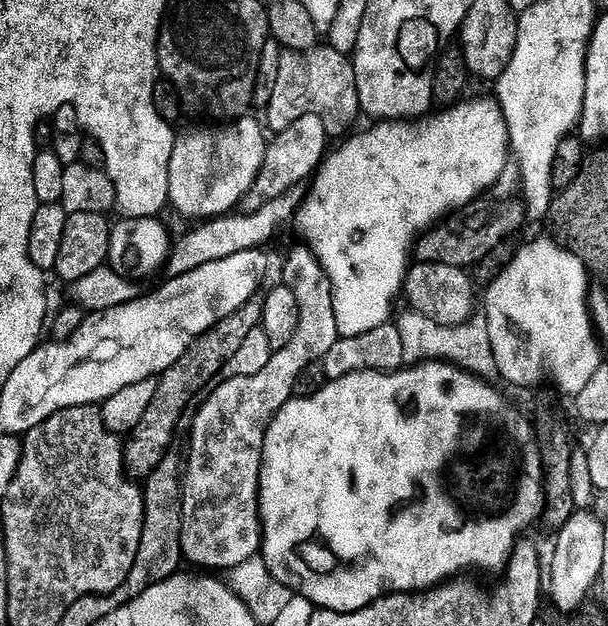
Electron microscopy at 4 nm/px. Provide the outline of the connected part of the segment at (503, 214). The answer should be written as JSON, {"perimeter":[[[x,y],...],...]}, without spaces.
{"perimeter":[[[520,195],[489,199],[478,198],[472,204],[466,205],[461,210],[461,224],[445,222],[424,233],[416,245],[416,255],[421,255],[418,257],[425,262],[440,261],[447,266],[466,270],[472,269],[472,264],[487,259],[512,232],[519,231],[527,224],[527,207]]]}

